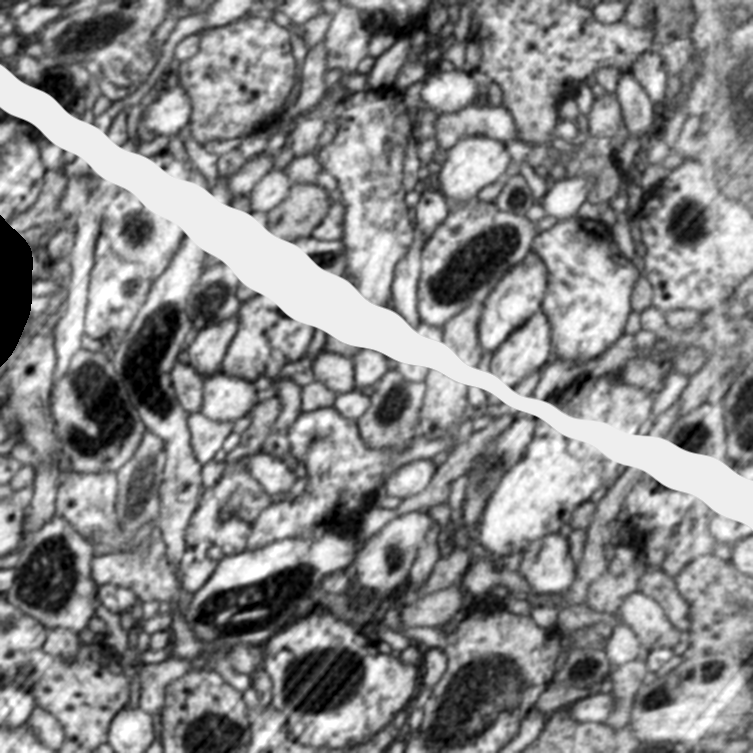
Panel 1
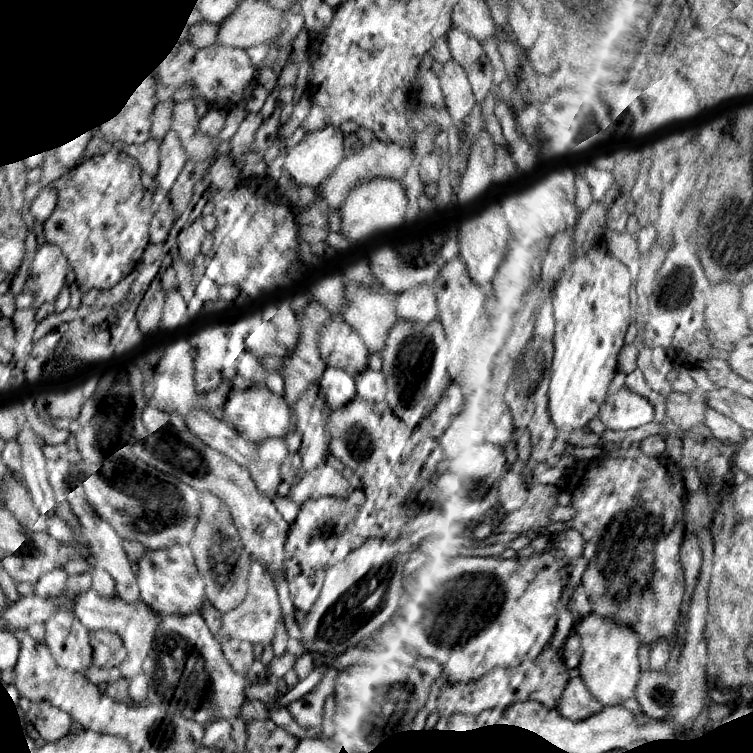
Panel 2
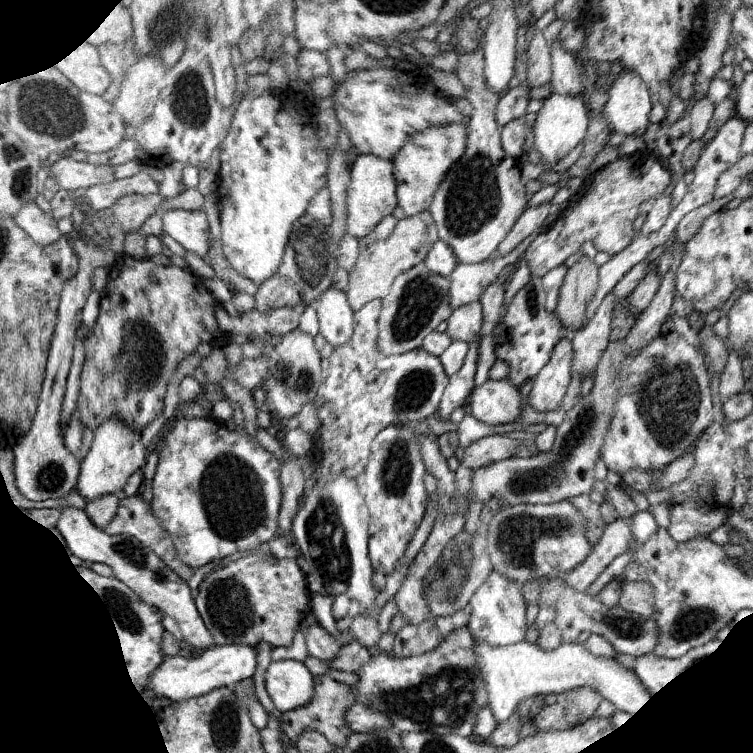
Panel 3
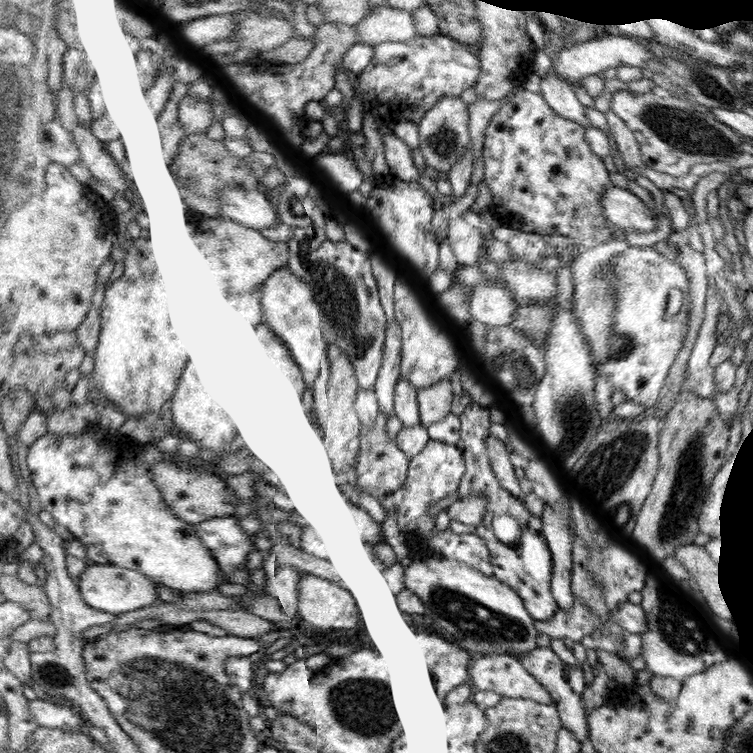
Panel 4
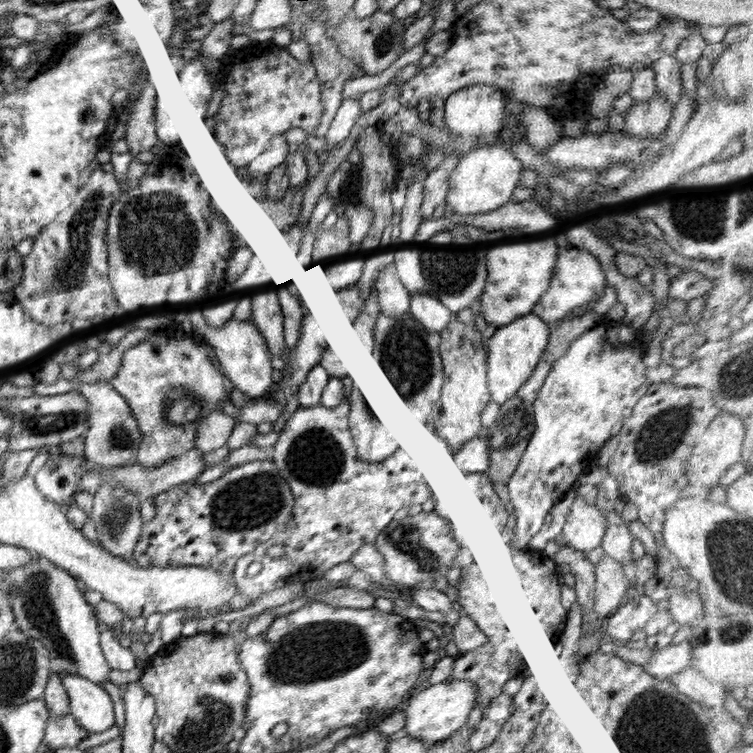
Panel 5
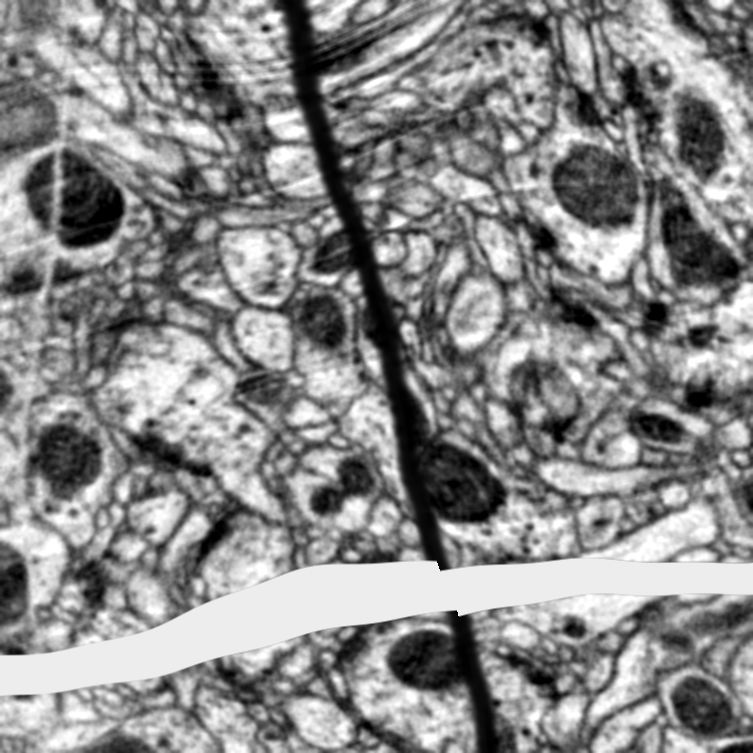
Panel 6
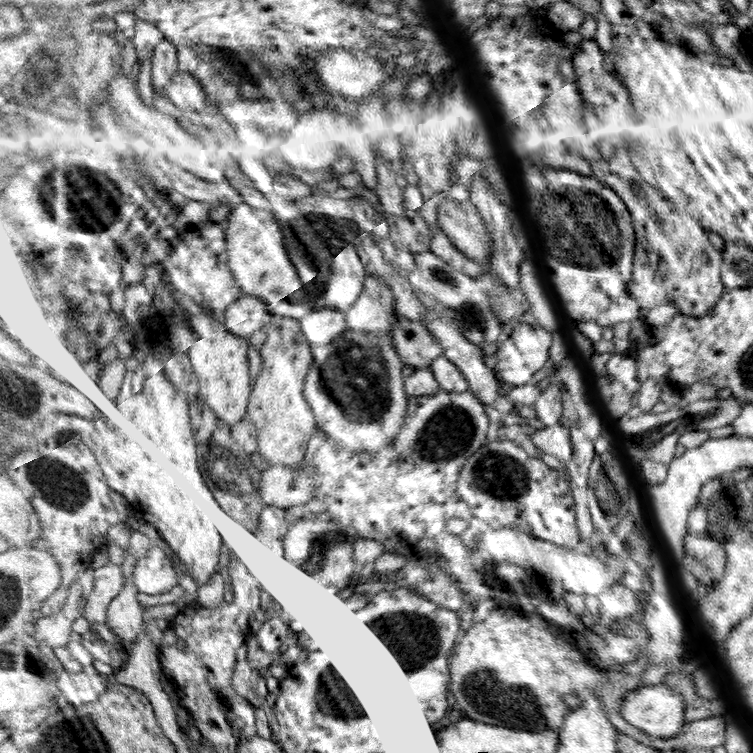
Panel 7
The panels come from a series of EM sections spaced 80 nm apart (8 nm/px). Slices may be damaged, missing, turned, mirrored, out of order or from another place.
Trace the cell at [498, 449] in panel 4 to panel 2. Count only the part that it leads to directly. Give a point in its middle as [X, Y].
[311, 417]

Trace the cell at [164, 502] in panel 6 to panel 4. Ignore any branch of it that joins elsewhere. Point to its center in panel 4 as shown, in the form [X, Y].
[111, 589]

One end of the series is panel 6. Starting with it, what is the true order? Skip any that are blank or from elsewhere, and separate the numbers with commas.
6, 5, 7, 3, 2, 1, 4

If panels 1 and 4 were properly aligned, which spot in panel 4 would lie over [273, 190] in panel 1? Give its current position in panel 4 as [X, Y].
[481, 297]

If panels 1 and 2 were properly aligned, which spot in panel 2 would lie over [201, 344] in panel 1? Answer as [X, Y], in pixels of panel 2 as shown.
[164, 397]

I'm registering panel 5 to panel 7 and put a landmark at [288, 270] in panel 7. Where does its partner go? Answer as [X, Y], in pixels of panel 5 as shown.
[490, 289]

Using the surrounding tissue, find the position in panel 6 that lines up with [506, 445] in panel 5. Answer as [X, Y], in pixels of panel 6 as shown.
[275, 406]

